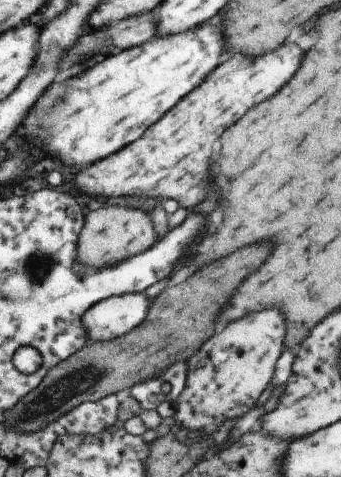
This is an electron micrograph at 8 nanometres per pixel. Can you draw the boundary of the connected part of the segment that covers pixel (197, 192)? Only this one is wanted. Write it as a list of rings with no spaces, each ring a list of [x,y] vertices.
[[[296,43],[256,61],[242,55],[228,57],[220,69],[214,69],[214,73],[202,81],[200,87],[170,109],[158,124],[152,125],[146,137],[123,148],[122,153],[82,169],[76,175],[74,185],[94,197],[174,199],[190,211],[208,195],[208,177],[212,175],[210,161],[218,152],[216,147],[220,145],[224,131],[236,125],[252,107],[274,97],[290,81],[290,75],[300,65],[300,57]]]

